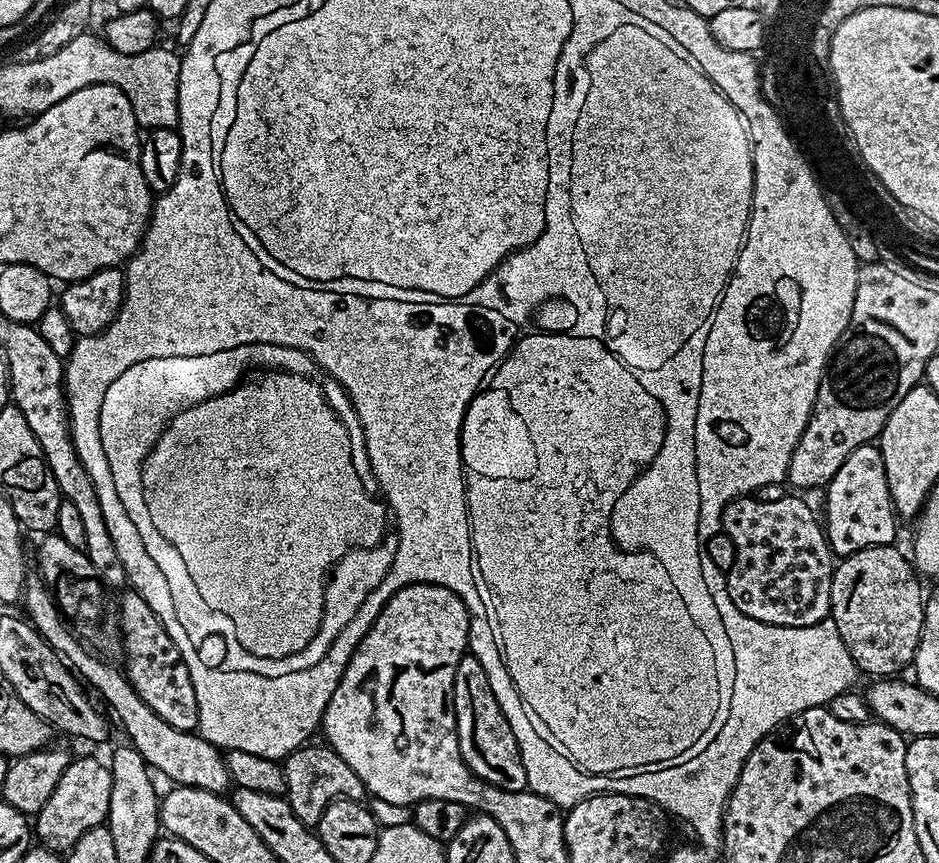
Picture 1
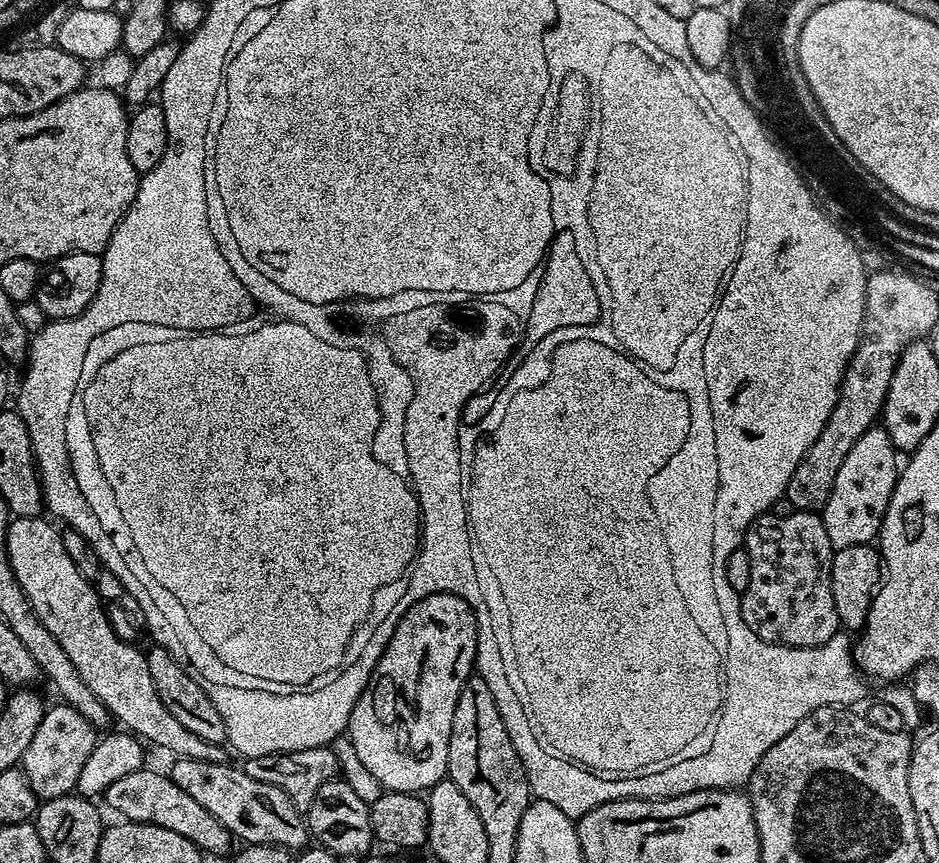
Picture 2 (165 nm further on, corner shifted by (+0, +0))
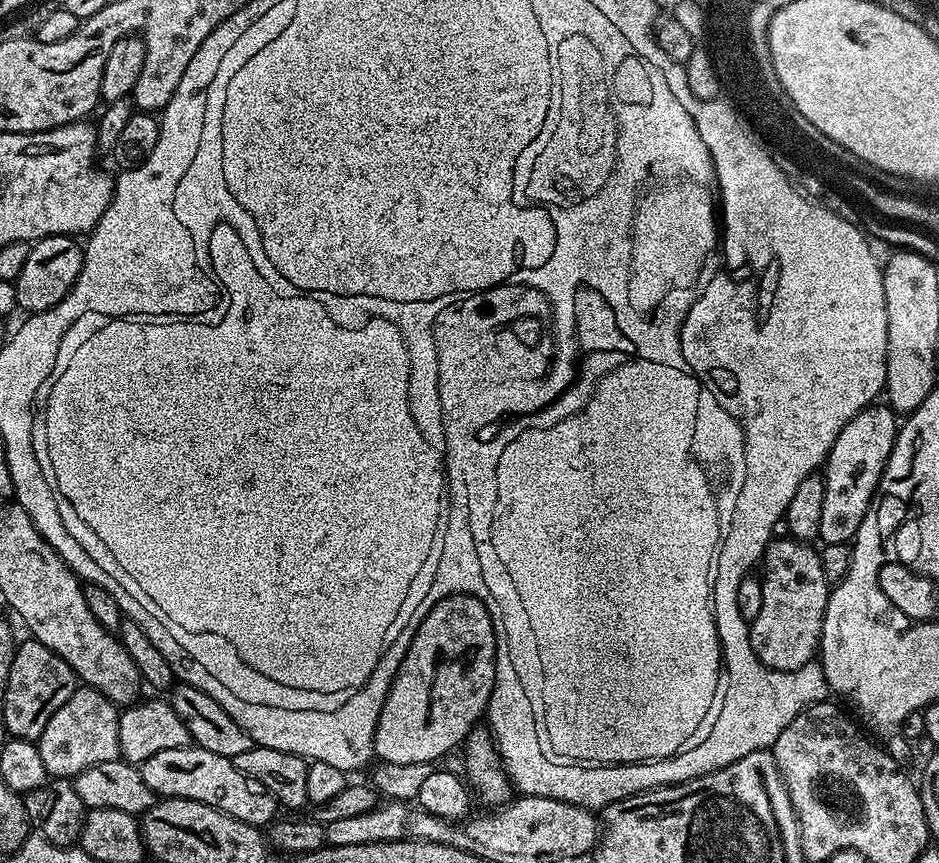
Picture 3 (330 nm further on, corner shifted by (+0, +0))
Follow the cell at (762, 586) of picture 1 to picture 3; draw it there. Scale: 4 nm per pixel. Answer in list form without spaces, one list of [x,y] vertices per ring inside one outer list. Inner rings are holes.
[[[791,538],[773,539],[762,557],[762,611],[758,618],[750,622],[748,637],[754,654],[768,668],[779,672],[793,672],[802,666],[813,663],[820,651],[820,635],[822,622],[828,605],[830,581],[826,578],[826,570],[822,570],[820,552],[811,543]]]

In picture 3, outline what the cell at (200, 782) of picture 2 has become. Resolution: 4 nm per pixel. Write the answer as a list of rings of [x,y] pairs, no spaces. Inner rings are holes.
[[[195,746],[161,750],[159,754],[150,754],[139,769],[142,782],[146,782],[157,797],[177,796],[202,802],[222,810],[222,814],[230,814],[230,818],[238,818],[238,822],[257,826],[271,825],[277,819],[278,805],[266,786],[262,786],[262,782],[254,782],[254,778],[246,778],[246,774],[234,766],[232,759],[222,754]]]

